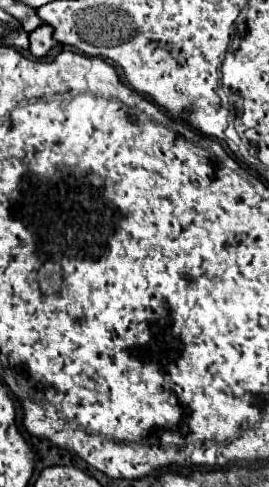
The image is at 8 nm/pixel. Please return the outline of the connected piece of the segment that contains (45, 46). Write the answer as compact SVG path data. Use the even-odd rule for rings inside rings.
M43 24L31 32L31 54L35 58L45 58L57 44L59 42L53 38L53 28L49 24Z

